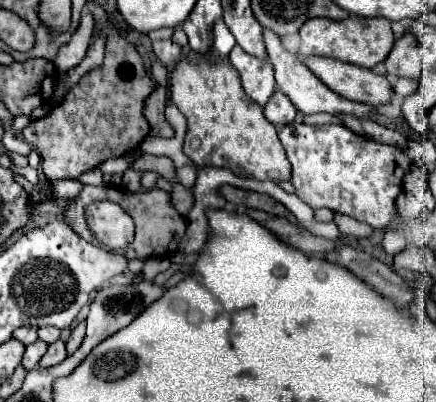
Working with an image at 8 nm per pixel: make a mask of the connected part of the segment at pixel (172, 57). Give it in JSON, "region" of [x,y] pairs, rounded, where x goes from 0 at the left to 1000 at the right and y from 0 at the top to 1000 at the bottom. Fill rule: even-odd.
{"region":[[[392,97],[383,102],[356,102],[351,107],[351,132],[378,167],[397,167],[415,147],[415,117],[397,107]]]}

